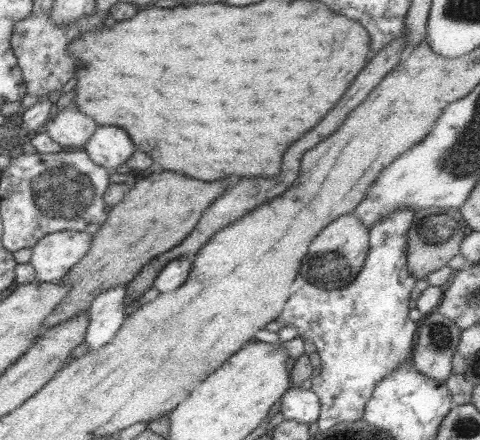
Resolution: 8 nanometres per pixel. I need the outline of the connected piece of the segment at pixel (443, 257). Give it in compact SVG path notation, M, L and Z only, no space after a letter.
M439 207L417 208L415 216L412 218L412 224L409 225L408 241L406 242L406 267L416 279L424 278L426 274L447 265L447 262L460 252L461 221L453 224L453 232L441 244L427 244L419 236L419 222L423 220L423 216L435 216L435 214L445 216L449 214L449 210Z

